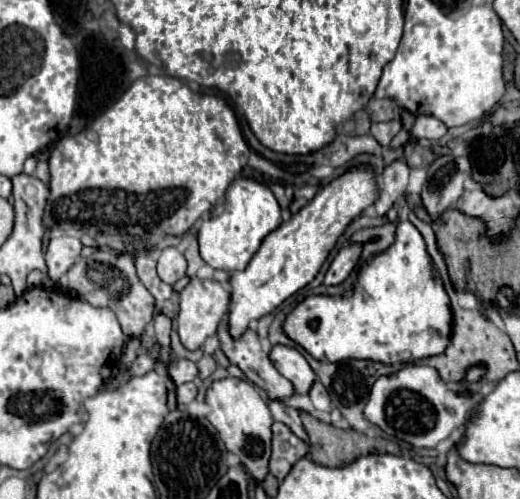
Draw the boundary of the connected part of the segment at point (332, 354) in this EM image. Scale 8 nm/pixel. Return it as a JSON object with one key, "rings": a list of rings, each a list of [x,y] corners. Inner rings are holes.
{"rings":[[[405,219],[399,221],[397,225],[395,243],[389,249],[375,253],[373,259],[359,269],[351,297],[311,295],[287,315],[283,323],[283,331],[289,339],[293,339],[297,345],[301,345],[309,355],[313,355],[319,361],[339,363],[345,359],[369,359],[385,365],[413,363],[425,357],[439,355],[441,351],[445,351],[449,343],[449,331],[451,331],[449,307],[441,301],[441,295],[443,295],[441,283],[435,277],[435,269],[427,253],[425,239],[419,233],[419,229],[409,219]],[[311,319],[321,321],[321,333],[315,333],[309,327]]]}

